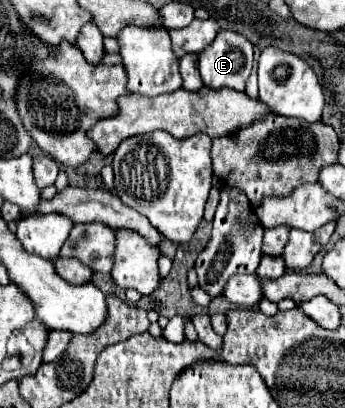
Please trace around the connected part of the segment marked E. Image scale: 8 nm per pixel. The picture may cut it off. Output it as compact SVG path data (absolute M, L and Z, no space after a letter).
M222 29L214 43L198 55L198 69L208 87L244 91L254 69L254 47L244 35Z

